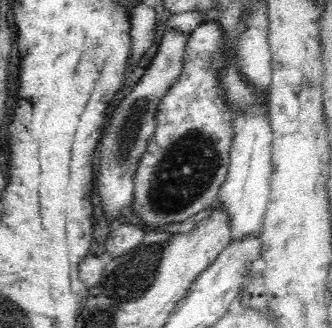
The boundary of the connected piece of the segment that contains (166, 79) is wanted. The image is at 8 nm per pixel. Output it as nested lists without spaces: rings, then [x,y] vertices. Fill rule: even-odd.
[[[167,29],[162,36],[153,62],[146,68],[131,92],[115,106],[115,111],[109,117],[109,124],[100,138],[101,159],[97,174],[95,174],[95,187],[101,198],[100,210],[109,221],[121,216],[123,208],[131,207],[134,202],[135,172],[141,155],[145,152],[149,139],[155,132],[158,104],[182,70],[187,38],[189,38],[189,33]]]

